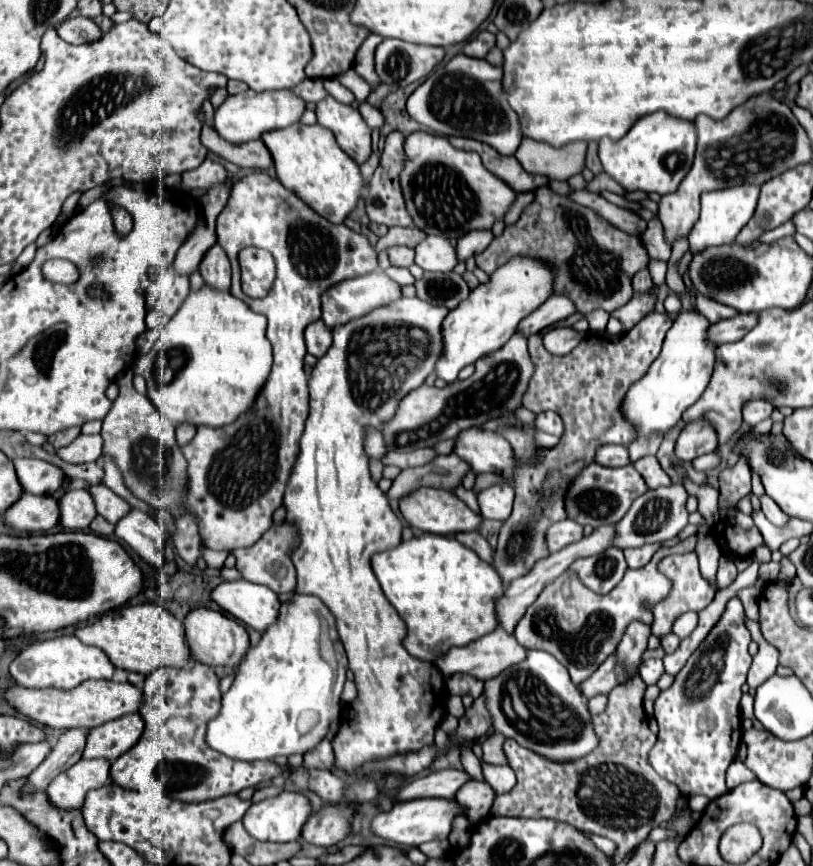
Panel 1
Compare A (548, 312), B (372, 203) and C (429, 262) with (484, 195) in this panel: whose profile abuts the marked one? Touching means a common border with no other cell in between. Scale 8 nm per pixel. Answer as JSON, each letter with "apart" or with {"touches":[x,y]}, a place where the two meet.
{"A":"apart","B":{"touches":[400,183]},"C":{"touches":[438,235]}}

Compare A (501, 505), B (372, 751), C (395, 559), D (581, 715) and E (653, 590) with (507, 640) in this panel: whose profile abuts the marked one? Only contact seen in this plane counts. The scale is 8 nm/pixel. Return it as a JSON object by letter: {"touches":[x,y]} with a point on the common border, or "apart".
{"A":"apart","B":{"touches":[438,670]},"C":{"touches":[464,645]},"D":{"touches":[508,667]},"E":{"touches":[518,641]}}

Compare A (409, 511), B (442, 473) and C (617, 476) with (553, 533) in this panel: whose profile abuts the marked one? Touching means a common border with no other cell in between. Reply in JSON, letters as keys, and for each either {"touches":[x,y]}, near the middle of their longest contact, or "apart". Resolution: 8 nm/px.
{"A":"apart","B":"apart","C":{"touches":[574,521]}}

